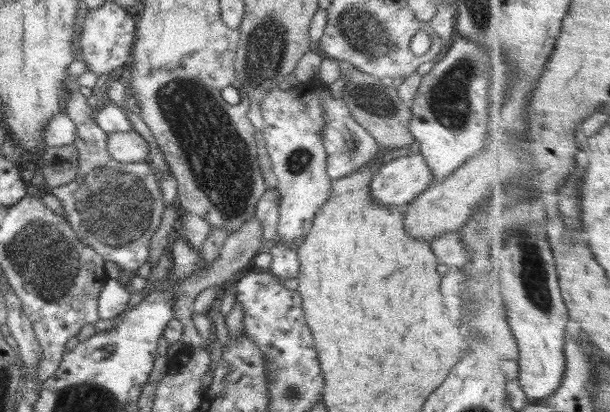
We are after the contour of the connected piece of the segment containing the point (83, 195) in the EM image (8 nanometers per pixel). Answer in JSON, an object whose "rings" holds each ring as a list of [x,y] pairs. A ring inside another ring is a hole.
{"rings":[[[80,91],[68,92],[63,102],[63,112],[75,123],[77,137],[72,145],[80,154],[79,173],[75,181],[59,188],[47,189],[63,205],[65,219],[71,225],[77,237],[90,245],[104,261],[112,261],[121,271],[137,270],[149,260],[150,239],[155,235],[157,227],[161,225],[166,203],[159,188],[158,175],[152,167],[146,163],[123,164],[111,158],[107,150],[108,133],[105,133],[97,122],[91,118],[91,114],[98,107],[90,107],[87,98]]]}

